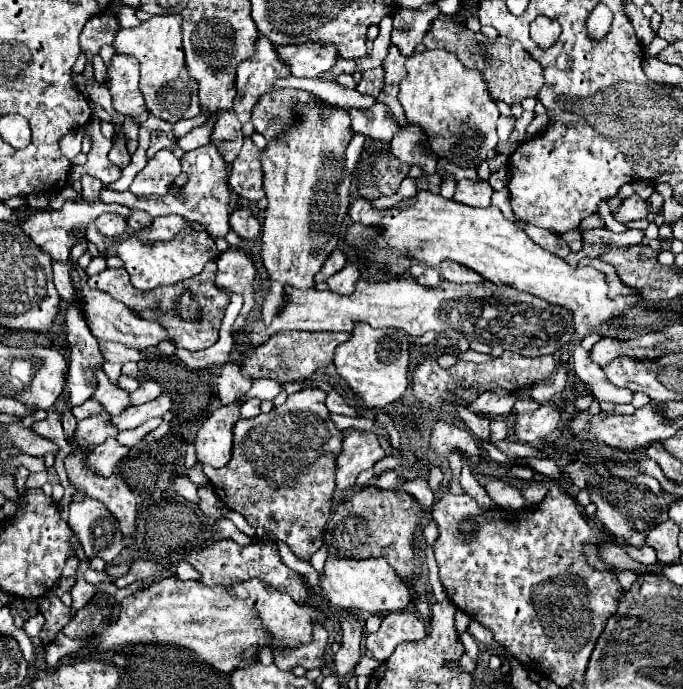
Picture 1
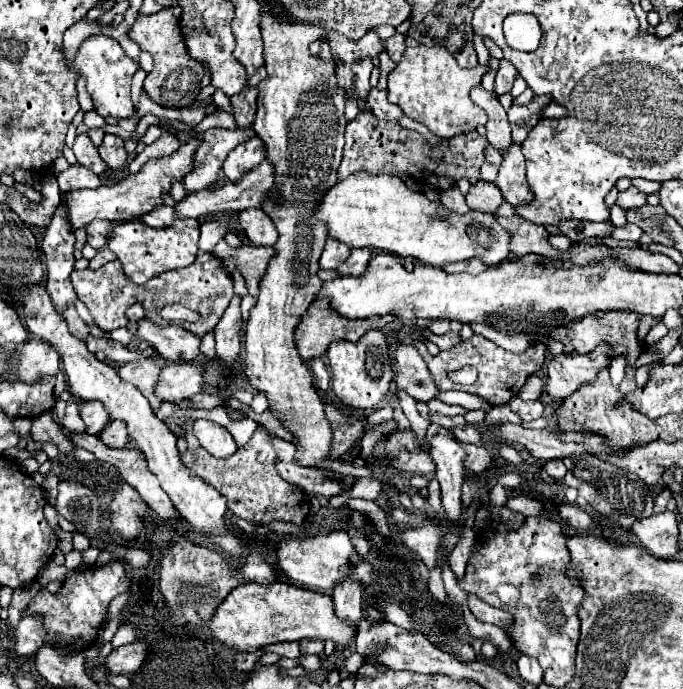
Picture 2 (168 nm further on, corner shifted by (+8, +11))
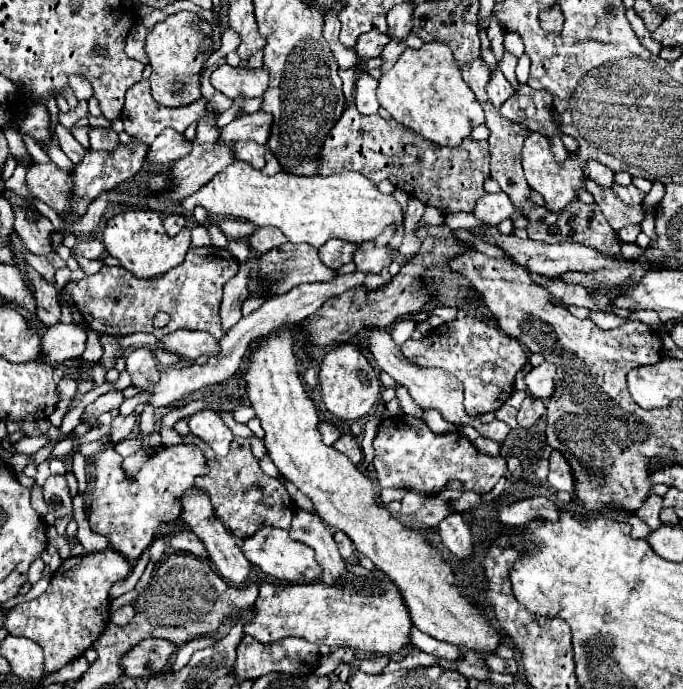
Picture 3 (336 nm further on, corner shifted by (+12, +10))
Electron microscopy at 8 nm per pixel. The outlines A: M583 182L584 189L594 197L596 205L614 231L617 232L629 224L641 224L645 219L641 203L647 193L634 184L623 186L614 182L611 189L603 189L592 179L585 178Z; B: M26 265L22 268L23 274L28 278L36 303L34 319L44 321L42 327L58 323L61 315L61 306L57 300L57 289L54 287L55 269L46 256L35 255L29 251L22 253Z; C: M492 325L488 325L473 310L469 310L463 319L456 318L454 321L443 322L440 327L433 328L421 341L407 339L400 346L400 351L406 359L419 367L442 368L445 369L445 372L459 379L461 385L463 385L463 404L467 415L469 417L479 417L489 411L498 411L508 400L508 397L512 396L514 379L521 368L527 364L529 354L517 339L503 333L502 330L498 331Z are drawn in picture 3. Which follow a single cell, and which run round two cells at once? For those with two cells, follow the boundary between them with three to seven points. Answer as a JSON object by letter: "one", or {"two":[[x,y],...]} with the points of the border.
{"A":{"two":[[612,188],[612,191],[625,202],[640,204]]},"B":{"two":[[27,264],[40,275],[53,286]]},"C":"one"}

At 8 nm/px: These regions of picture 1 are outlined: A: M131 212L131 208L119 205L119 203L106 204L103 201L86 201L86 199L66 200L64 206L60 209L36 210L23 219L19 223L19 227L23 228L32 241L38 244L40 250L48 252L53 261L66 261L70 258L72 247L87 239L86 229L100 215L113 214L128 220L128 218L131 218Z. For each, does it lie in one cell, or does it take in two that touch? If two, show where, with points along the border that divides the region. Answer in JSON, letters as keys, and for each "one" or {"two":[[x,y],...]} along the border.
{"A":"one"}

